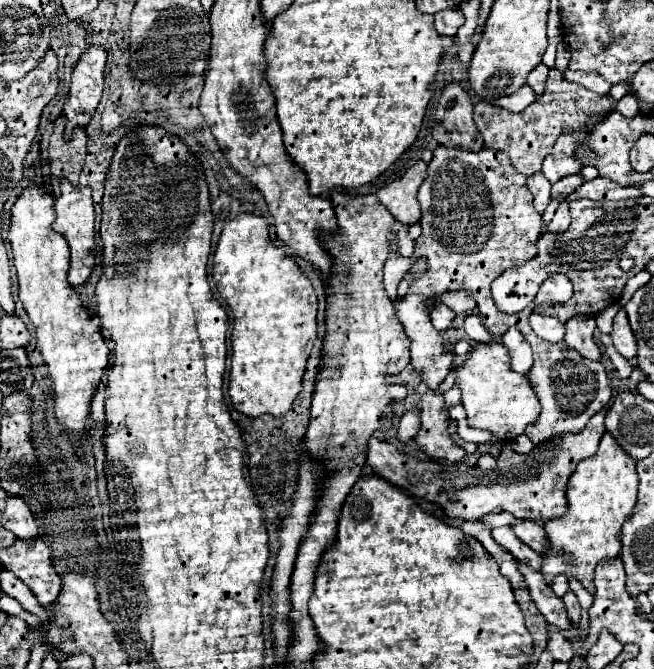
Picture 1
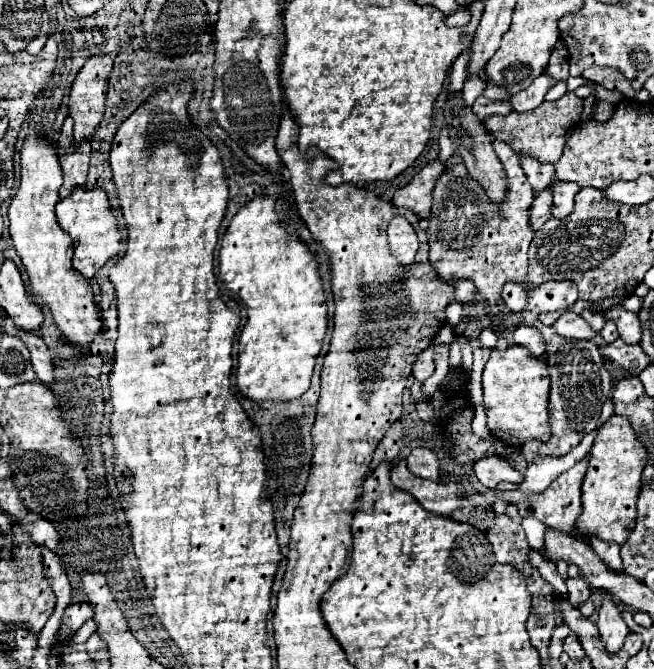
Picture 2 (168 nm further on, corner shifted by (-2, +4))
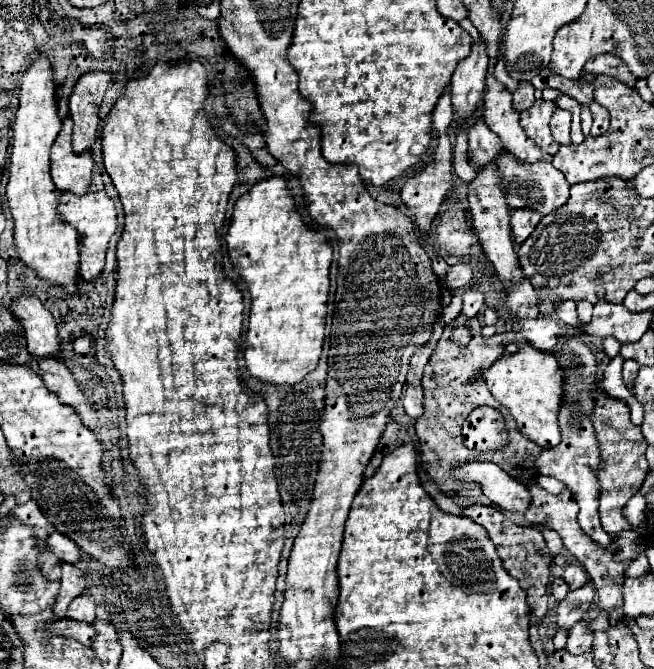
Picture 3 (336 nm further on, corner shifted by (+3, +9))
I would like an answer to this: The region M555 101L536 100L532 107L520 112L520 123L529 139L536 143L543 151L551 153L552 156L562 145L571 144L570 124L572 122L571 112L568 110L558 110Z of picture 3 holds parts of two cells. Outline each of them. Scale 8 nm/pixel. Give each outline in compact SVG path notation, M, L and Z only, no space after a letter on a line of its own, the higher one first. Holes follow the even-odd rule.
M536 100L532 107L520 112L520 123L529 139L536 143L543 151L552 156L558 151L560 145L554 141L550 122L557 109L555 101Z
M556 110L551 118L551 135L560 146L571 144L570 124L572 122L572 115L570 113L568 110Z

